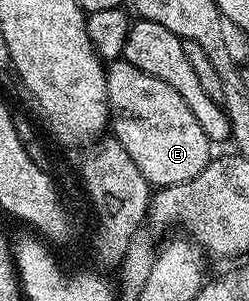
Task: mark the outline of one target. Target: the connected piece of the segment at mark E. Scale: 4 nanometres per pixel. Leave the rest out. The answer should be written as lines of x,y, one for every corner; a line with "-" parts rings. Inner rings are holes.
112,60
105,71
110,131
125,146
125,154
137,162
137,170
145,174
147,183
160,189
197,178
213,159
213,145
193,118
193,110
185,106
185,98
169,82
137,70
128,60

